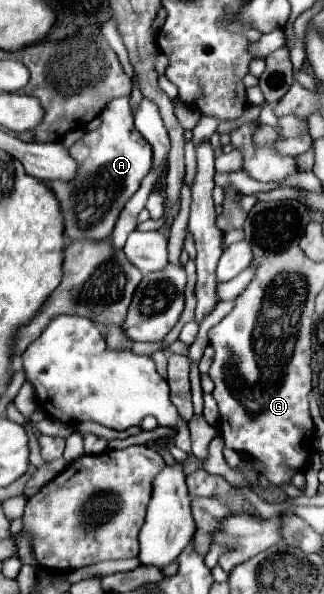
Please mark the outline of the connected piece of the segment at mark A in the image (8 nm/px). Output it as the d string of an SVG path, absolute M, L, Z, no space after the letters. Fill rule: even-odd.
M129 97L113 99L101 113L101 125L85 133L69 149L69 155L77 161L77 175L65 183L47 183L63 213L63 235L69 241L105 241L111 237L125 203L135 195L151 169L153 153L133 125Z

